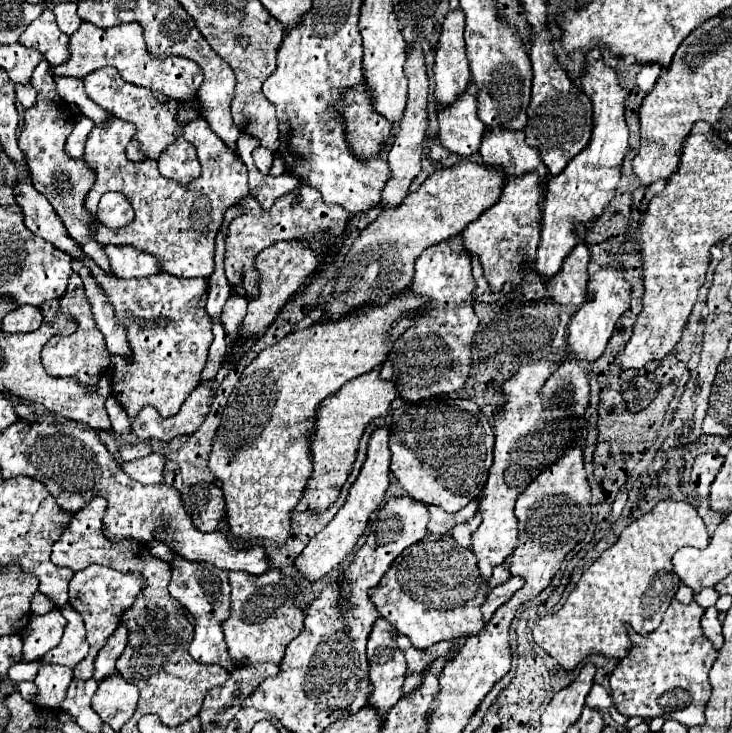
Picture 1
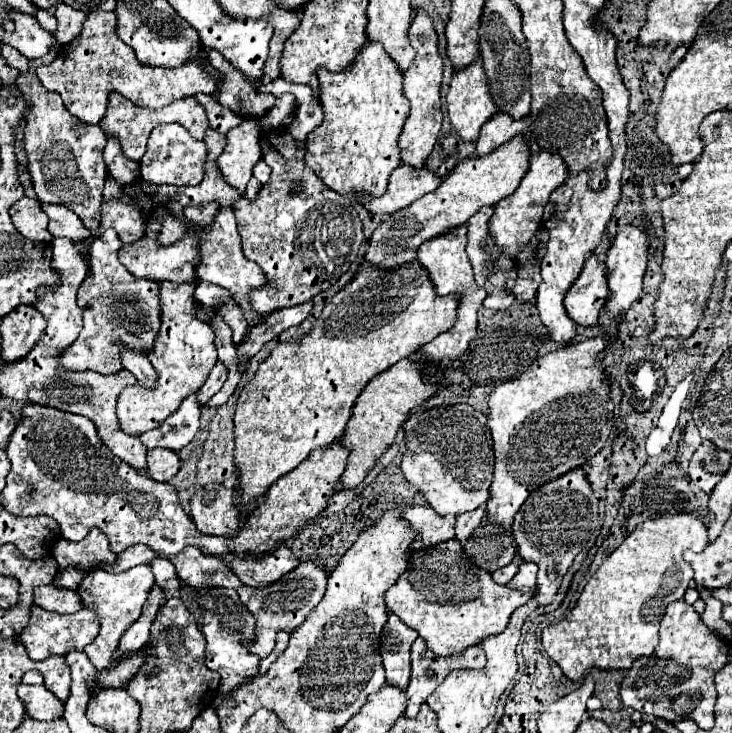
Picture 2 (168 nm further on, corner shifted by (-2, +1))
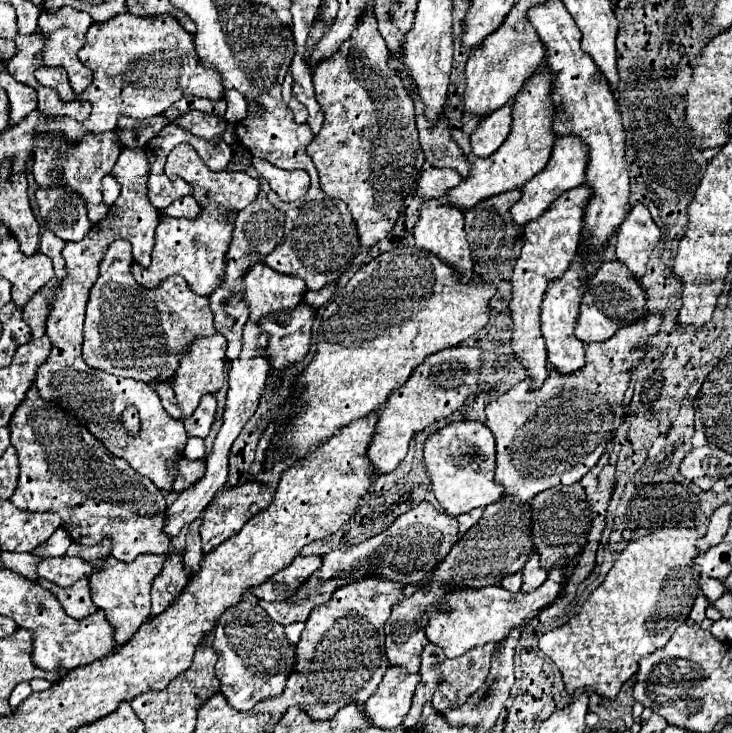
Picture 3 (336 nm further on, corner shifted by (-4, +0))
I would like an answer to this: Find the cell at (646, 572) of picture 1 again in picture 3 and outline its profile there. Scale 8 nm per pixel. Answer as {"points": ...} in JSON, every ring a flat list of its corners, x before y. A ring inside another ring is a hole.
{"points":[[662,529,628,543,606,575,604,583,582,605,580,613,574,615,566,625,538,639,538,649,560,669,568,695,590,687,600,697,614,699,620,693,620,687,638,671,638,661,664,647,672,637,672,631,680,627,684,619,688,619,694,599,700,591,700,573,694,565,694,557,700,553,696,549,696,539,700,539,696,529]]}

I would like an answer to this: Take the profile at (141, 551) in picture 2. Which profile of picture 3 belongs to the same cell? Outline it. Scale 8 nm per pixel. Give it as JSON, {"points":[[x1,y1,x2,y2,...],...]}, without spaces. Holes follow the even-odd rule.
{"points":[[54,557,38,563,38,577,44,577,60,587,70,587,82,577,90,577,94,573,92,565,80,557]]}

